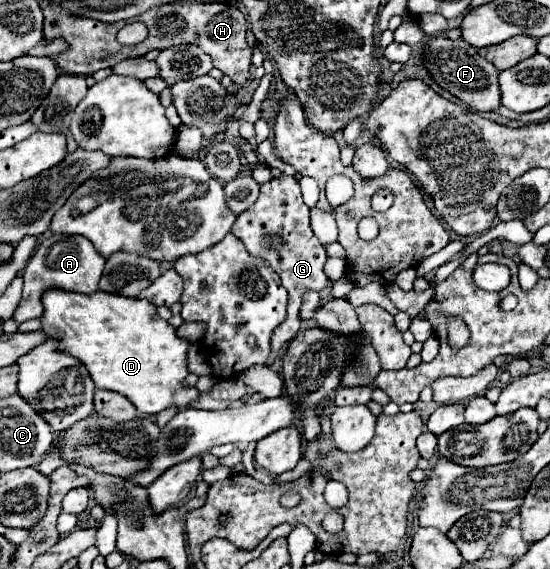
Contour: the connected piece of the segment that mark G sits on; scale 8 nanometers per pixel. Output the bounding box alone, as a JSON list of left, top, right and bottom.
[231,175,333,363]

